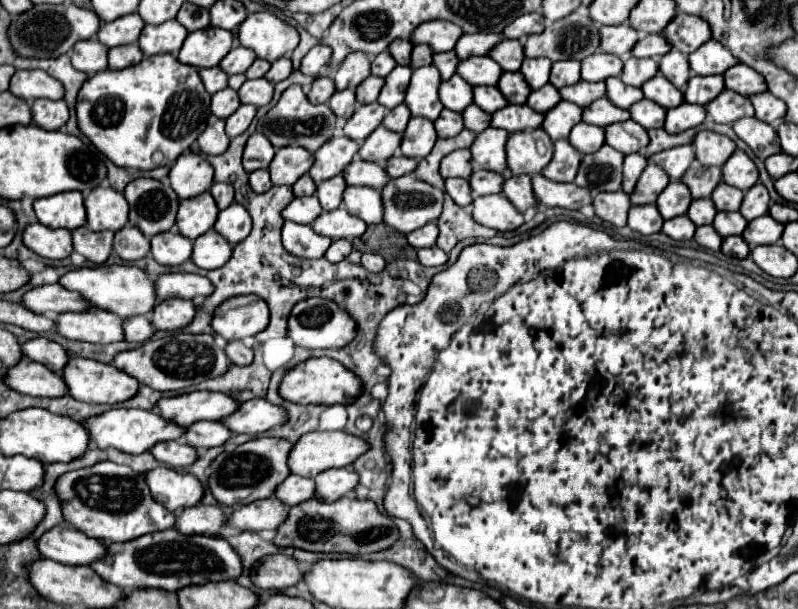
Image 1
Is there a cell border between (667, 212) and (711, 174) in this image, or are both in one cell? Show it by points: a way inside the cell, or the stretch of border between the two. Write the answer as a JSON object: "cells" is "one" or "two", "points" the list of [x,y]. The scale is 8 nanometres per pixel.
{"cells":"two","points":[[680,181],[688,186],[688,191],[690,191],[691,196],[694,199]]}

